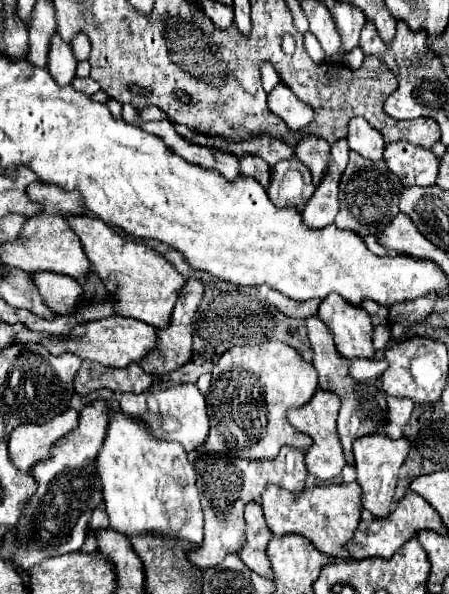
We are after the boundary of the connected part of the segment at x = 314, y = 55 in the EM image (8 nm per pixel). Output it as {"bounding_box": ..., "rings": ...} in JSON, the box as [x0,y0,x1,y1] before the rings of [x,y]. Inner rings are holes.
{"bounding_box":[305,33,325,63],"rings":[[[305,33],[305,51],[313,61],[317,61],[317,63],[325,61],[325,53],[323,53],[319,41],[313,37],[313,33]]]}

